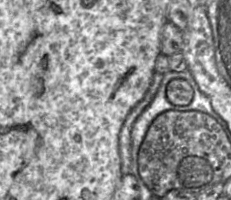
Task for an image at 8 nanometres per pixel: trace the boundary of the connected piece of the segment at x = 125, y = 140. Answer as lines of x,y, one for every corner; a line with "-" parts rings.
154,72
153,79
149,89
144,95
143,99
130,111
127,115
119,134
119,152
121,157
121,171
123,175
132,174
131,170
131,131
134,123
143,111
153,101
159,86
162,82
163,74

